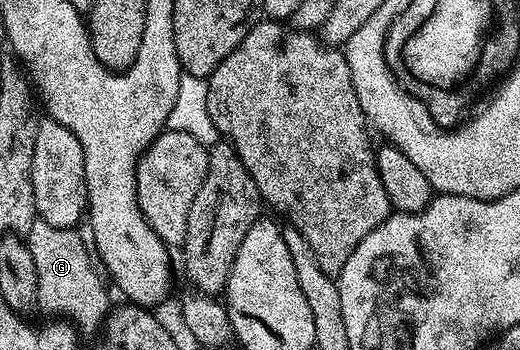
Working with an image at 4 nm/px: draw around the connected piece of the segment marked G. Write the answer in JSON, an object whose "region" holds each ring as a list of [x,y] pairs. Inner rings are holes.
{"region":[[[39,218],[34,221],[34,225],[30,225],[30,233],[26,237],[26,242],[30,253],[34,256],[34,265],[38,269],[39,310],[45,311],[48,314],[45,316],[48,317],[63,317],[80,329],[84,326],[99,328],[110,310],[108,291],[104,288],[105,280],[102,277],[100,280],[92,265],[93,256],[90,254],[89,246],[87,249],[78,232],[79,230],[71,227],[55,227]]]}

